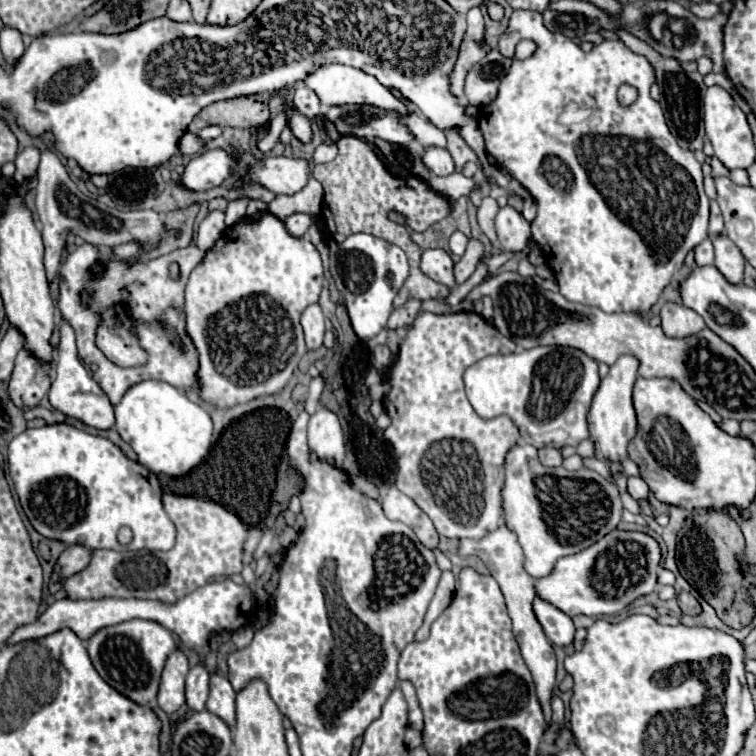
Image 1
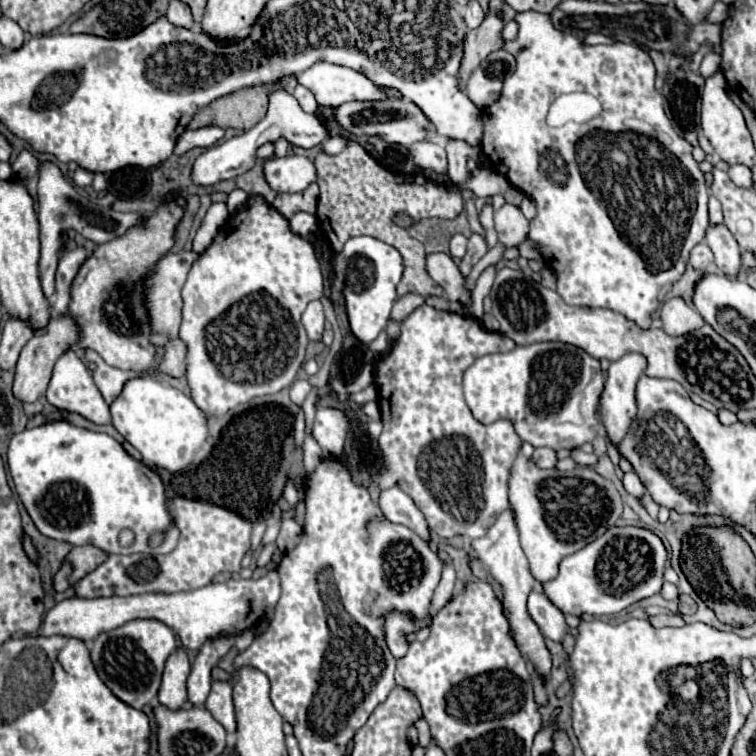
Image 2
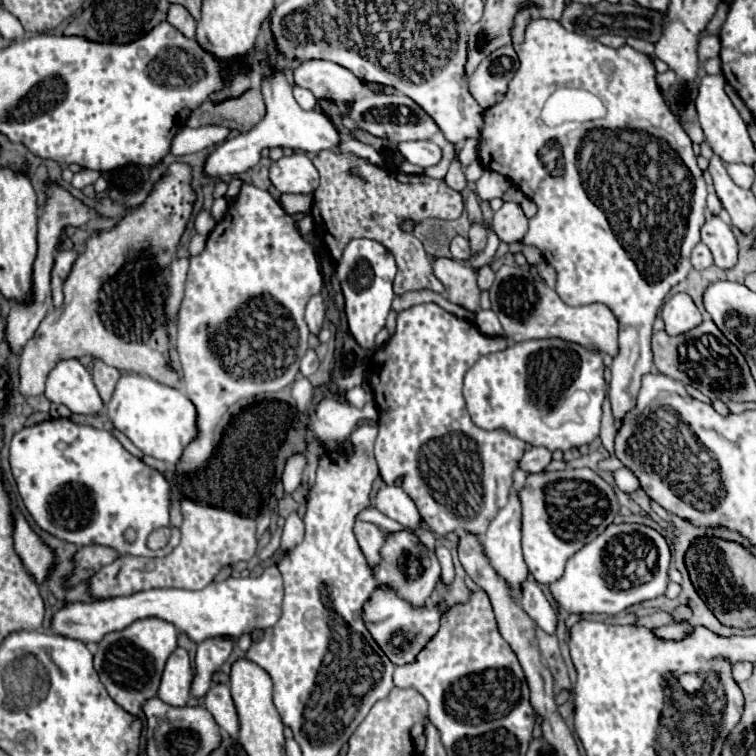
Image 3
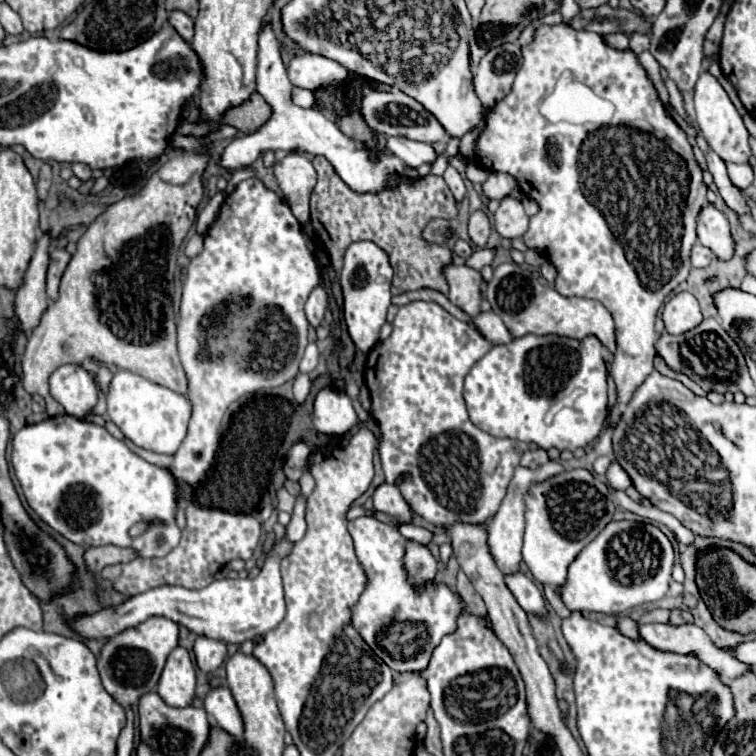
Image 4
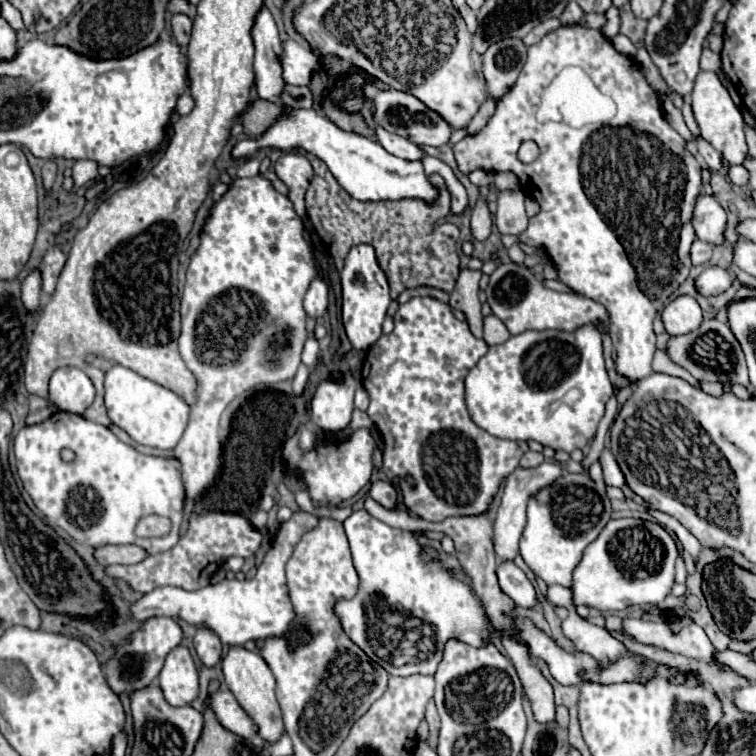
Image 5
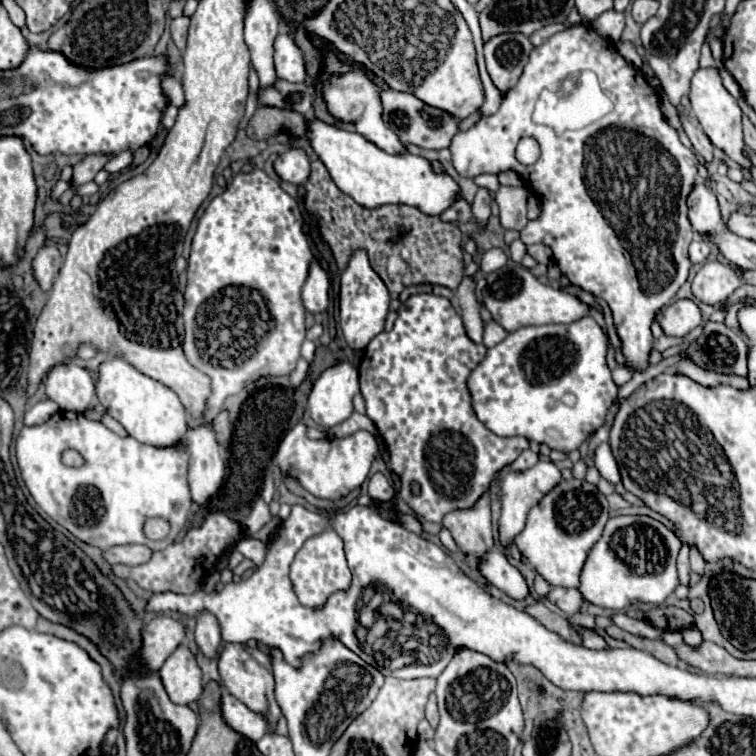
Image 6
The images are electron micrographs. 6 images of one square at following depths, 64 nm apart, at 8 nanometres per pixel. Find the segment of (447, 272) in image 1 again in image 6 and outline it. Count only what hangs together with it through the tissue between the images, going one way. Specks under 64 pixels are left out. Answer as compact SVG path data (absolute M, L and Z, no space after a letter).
M464 278L462 284L458 286L452 302L464 320L464 328L466 328L468 338L472 342L480 344L482 342L482 320L480 320L480 304L476 302L476 296L474 296L474 286L476 286L474 280Z

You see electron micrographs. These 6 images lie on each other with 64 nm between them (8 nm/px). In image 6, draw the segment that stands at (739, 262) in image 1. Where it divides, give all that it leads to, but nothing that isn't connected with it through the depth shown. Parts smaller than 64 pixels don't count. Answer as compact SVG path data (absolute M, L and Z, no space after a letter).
M698 180L692 186L692 192L688 194L688 218L692 228L700 234L706 234L706 232L712 234L714 228L722 224L718 200L702 180Z

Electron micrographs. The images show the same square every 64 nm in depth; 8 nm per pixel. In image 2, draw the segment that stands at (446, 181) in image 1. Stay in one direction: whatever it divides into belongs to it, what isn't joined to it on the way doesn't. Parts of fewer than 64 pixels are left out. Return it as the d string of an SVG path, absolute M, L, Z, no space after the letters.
M480 168L478 174L472 180L468 180L466 184L462 184L460 188L466 188L480 198L492 198L496 194L504 194L510 188L510 182L496 170Z

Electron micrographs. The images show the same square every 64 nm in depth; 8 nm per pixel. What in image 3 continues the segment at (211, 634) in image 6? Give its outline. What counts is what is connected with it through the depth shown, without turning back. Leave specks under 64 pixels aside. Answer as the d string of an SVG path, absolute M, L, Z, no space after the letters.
M210 638L202 640L196 650L196 676L192 684L192 696L200 698L210 688L212 674L226 662L232 652L232 640L228 638Z

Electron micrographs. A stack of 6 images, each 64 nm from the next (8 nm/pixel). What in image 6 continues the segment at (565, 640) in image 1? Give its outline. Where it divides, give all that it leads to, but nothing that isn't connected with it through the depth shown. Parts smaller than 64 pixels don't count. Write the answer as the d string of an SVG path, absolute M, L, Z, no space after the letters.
M492 548L486 552L486 556L478 564L480 576L486 578L492 586L500 588L512 598L526 598L528 596L528 586L522 578L522 574L508 564L504 552L500 548Z

